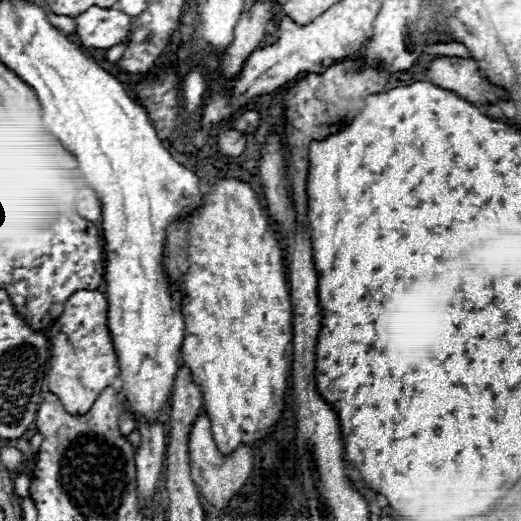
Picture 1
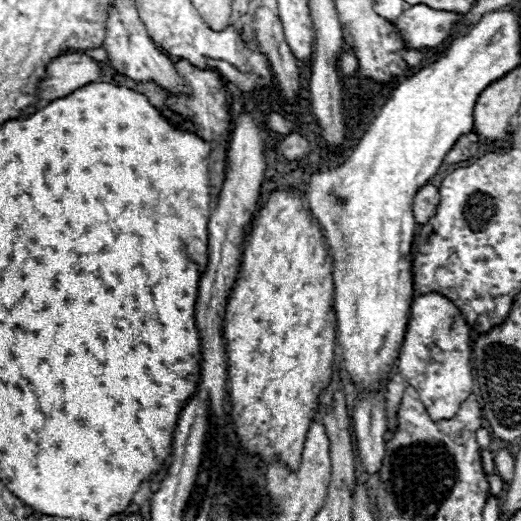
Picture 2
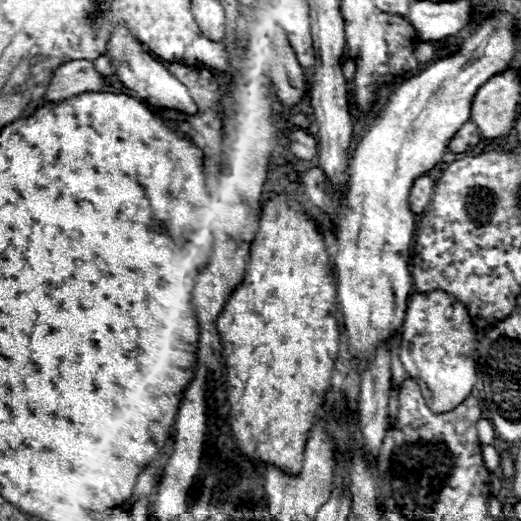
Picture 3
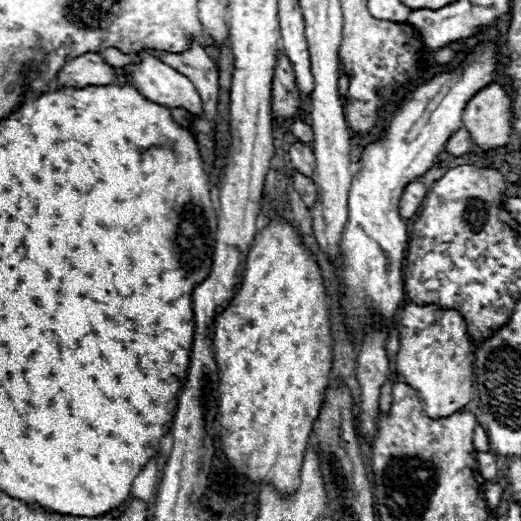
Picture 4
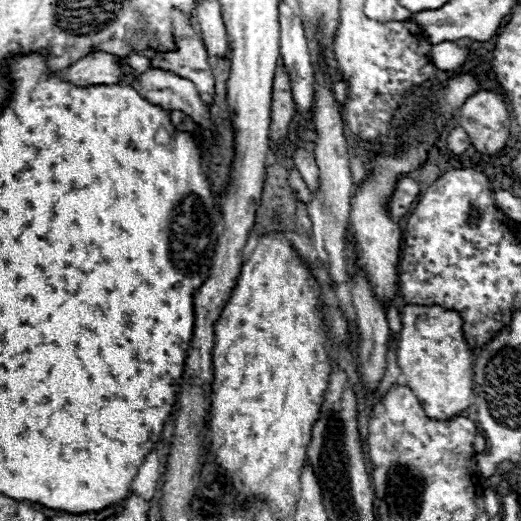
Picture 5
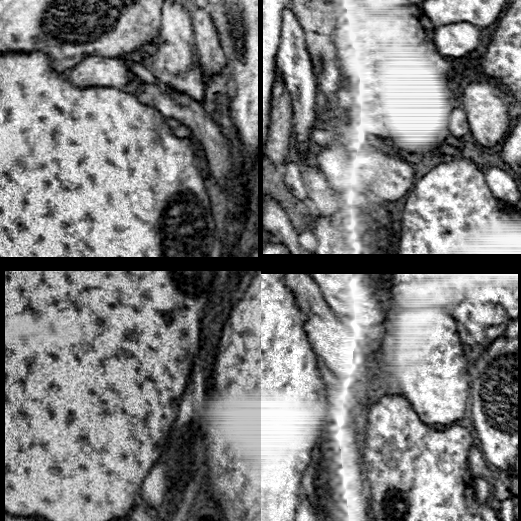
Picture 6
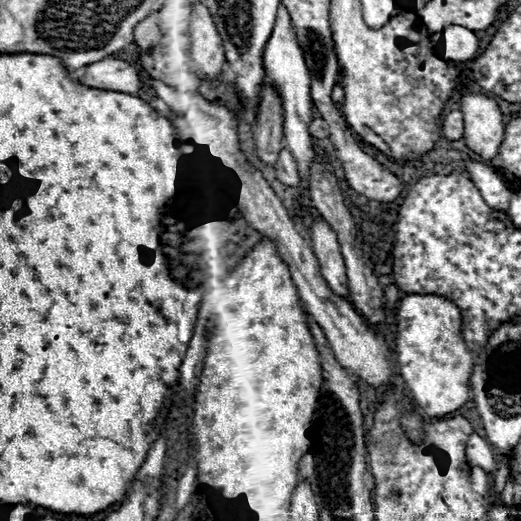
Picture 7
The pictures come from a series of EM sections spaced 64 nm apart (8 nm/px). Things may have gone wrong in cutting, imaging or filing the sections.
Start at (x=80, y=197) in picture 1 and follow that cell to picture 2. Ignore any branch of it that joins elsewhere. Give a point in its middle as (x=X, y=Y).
(x=424, y=205)

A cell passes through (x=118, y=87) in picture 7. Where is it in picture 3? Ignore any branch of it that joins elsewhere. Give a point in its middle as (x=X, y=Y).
(x=77, y=76)

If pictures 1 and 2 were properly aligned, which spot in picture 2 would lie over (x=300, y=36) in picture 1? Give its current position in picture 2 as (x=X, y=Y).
(x=220, y=36)

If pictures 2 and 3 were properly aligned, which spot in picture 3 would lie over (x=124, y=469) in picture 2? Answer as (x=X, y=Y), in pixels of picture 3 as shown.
(x=126, y=461)

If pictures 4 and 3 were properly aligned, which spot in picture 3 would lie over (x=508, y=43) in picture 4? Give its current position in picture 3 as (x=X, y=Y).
(x=511, y=36)

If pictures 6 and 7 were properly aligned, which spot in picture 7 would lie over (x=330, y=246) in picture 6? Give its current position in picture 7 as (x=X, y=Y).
(x=325, y=237)

